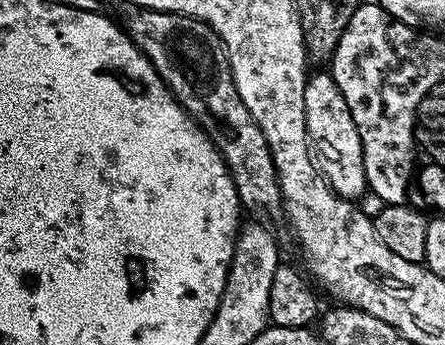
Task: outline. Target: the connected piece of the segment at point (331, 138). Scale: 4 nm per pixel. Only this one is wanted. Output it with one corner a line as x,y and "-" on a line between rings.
332,73
308,75
305,83
305,115
309,145
321,173
339,197
357,200
367,190
363,144
359,140
359,128
355,128
355,120
351,120
351,108
347,108
347,100
343,100
343,92
339,92
339,84
335,84

